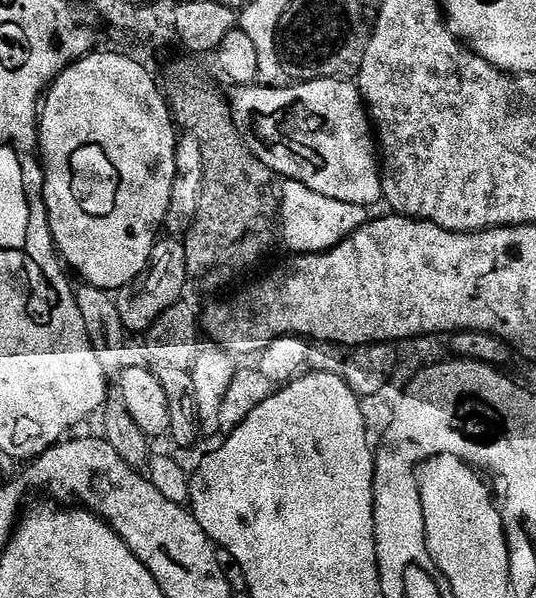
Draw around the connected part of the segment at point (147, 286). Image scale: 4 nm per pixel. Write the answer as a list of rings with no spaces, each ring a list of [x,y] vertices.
[[[162,237],[155,242],[150,263],[127,287],[117,292],[118,312],[127,332],[146,333],[158,317],[172,304],[183,298],[188,274],[185,265],[185,245],[178,237]]]

